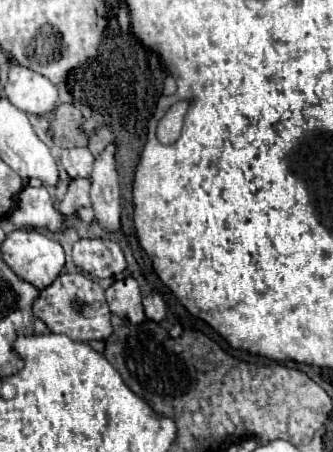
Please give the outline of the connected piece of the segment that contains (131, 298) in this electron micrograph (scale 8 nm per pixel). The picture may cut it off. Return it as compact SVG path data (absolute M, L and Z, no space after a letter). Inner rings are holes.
M132 277L110 285L106 289L106 301L114 315L128 319L130 323L144 321L144 309L140 303L140 287Z

